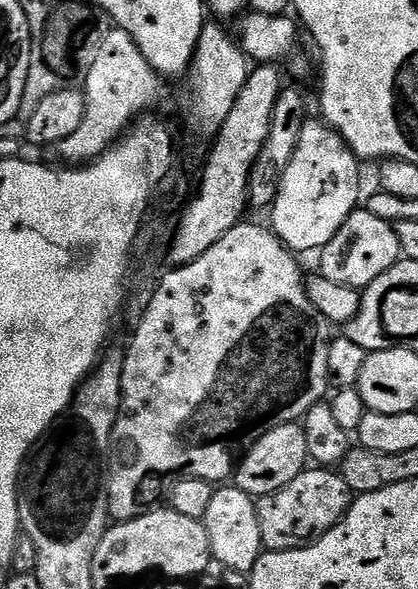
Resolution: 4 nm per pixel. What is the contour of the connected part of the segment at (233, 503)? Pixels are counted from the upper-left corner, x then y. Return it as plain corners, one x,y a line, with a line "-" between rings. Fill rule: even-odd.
234,486
216,487
213,499
209,501
209,510
205,510
203,525
209,534
214,563
224,564
224,569
233,572
251,573
265,551
256,497
245,494
245,490

